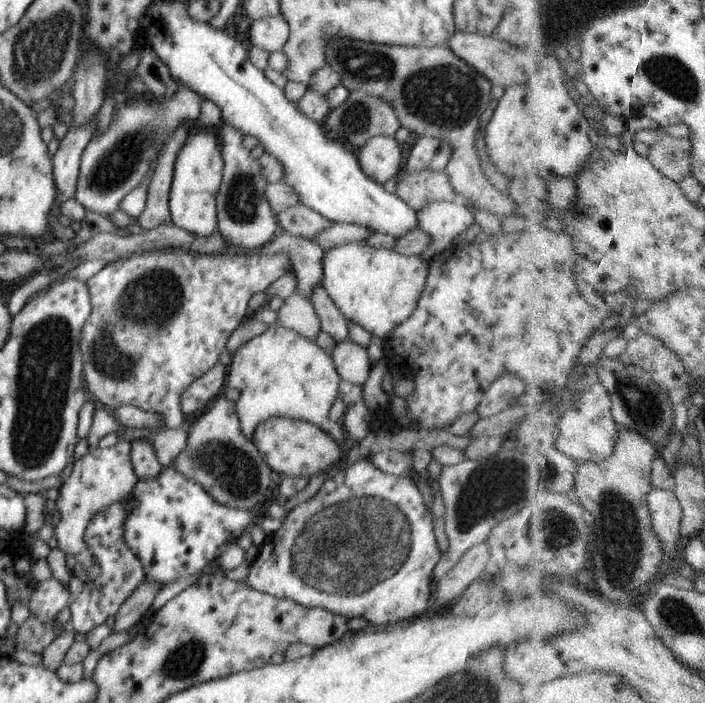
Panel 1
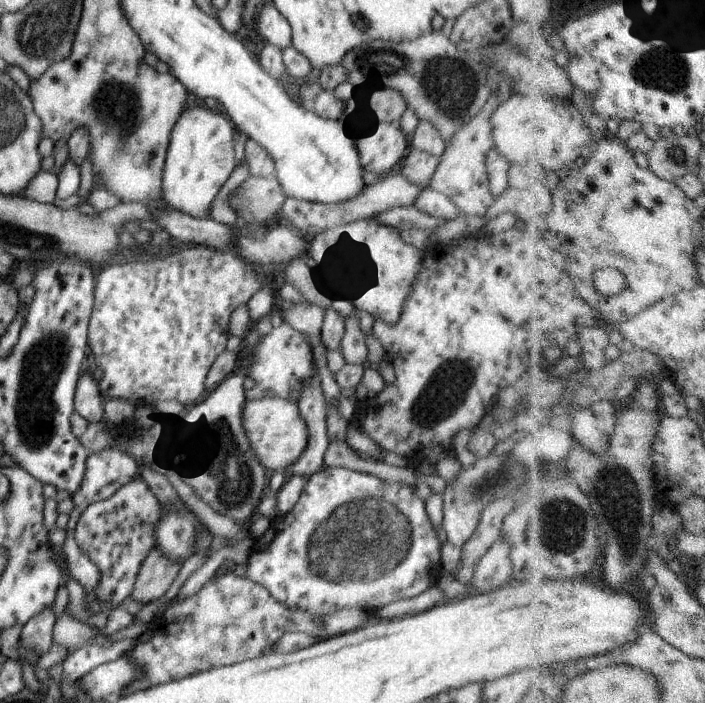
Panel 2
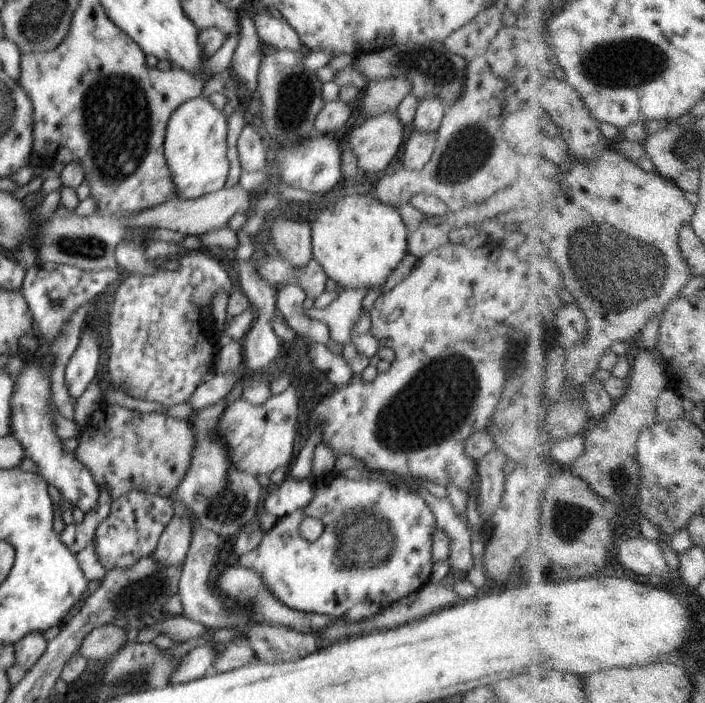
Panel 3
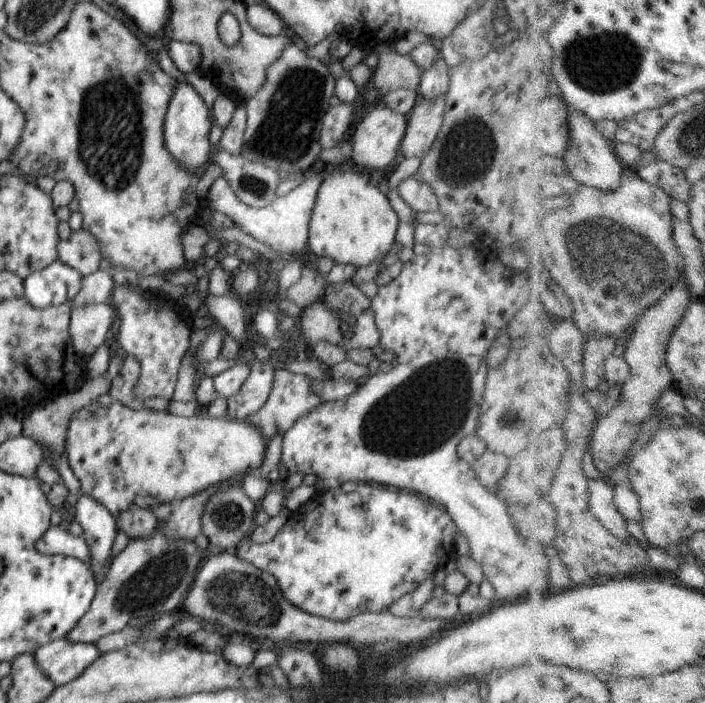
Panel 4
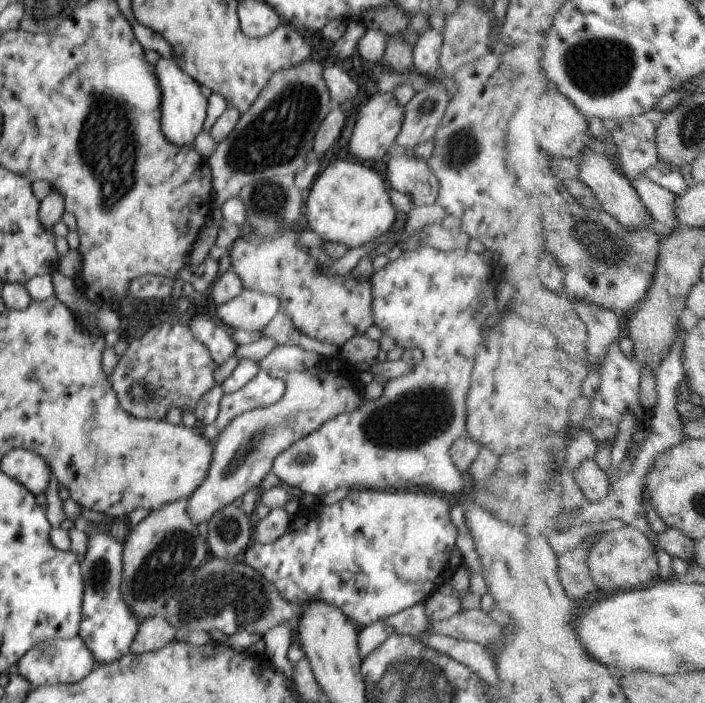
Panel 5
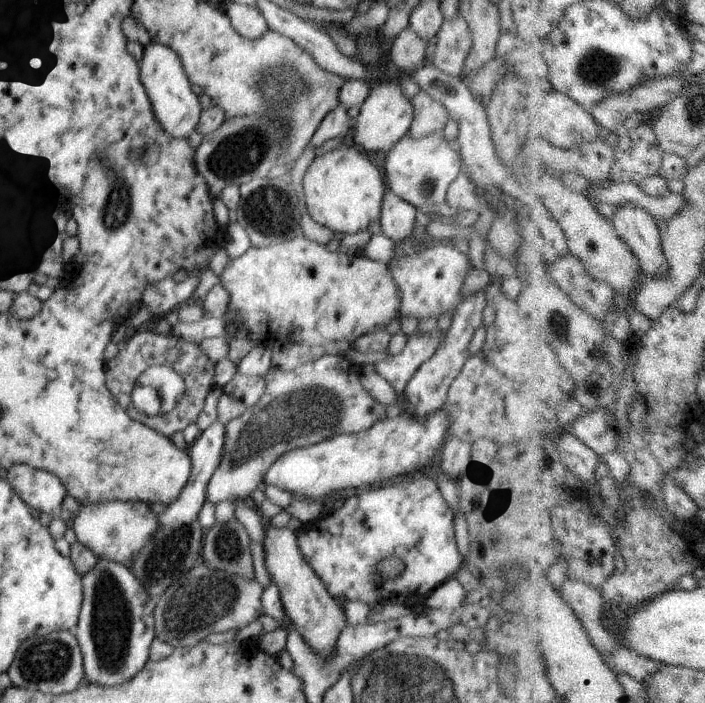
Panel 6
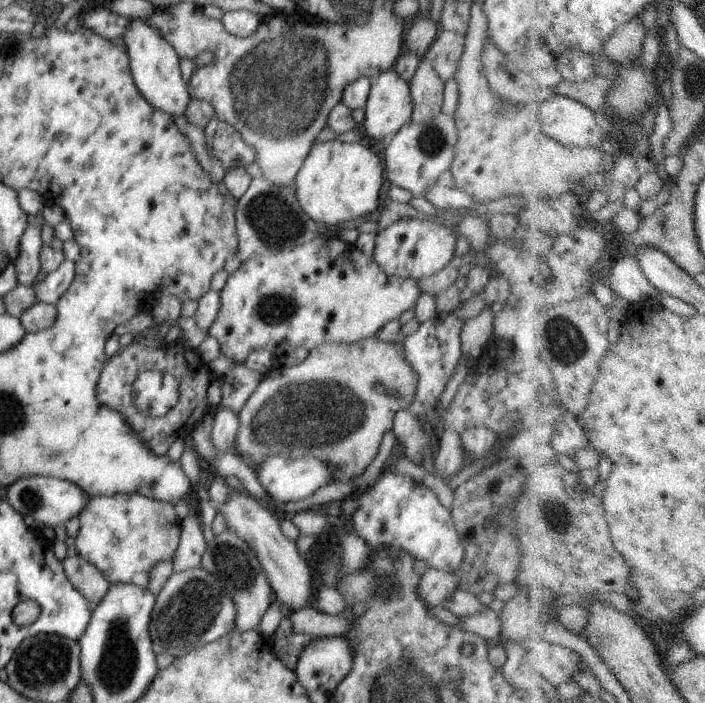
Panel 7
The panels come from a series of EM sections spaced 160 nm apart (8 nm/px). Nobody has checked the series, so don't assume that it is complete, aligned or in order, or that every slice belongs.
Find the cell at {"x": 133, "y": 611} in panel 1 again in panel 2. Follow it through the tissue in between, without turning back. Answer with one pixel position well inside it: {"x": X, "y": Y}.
{"x": 156, "y": 575}

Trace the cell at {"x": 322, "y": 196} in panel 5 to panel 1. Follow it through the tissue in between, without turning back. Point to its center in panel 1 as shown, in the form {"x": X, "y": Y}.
{"x": 375, "y": 288}

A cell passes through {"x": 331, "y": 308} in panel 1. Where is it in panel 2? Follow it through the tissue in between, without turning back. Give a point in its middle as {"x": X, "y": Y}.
{"x": 302, "y": 273}

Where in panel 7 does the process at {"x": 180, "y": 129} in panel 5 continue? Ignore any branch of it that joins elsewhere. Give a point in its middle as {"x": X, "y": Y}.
{"x": 154, "y": 63}

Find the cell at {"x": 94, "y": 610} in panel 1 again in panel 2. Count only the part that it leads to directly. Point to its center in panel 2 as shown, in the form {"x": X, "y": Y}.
{"x": 117, "y": 534}

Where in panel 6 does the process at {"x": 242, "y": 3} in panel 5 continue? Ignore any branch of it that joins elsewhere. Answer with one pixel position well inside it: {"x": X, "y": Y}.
{"x": 248, "y": 21}

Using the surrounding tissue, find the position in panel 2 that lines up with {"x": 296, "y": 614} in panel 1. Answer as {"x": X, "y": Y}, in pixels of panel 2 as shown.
{"x": 298, "y": 608}

